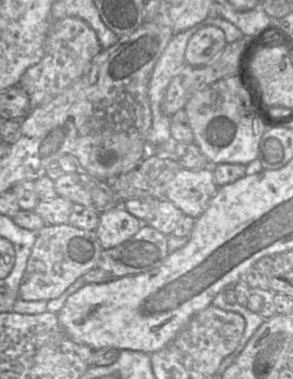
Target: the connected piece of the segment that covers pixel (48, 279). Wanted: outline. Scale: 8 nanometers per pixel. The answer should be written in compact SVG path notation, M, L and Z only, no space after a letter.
M68 222L46 225L38 232L28 258L19 287L19 299L49 301L60 297L79 277L96 267L102 250L95 230L74 227Z

